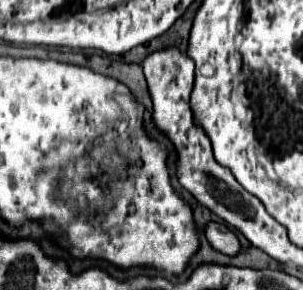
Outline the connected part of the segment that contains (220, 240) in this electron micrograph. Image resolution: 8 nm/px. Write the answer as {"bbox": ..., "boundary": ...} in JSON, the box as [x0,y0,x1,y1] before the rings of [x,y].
{"bbox":[204,222,240,256],"boundary":[[[208,222],[206,228],[204,228],[204,234],[206,234],[208,242],[210,242],[216,250],[220,250],[220,252],[224,252],[224,254],[230,254],[230,256],[238,254],[238,250],[240,250],[238,238],[232,234],[232,230],[230,230],[226,224]]]}

